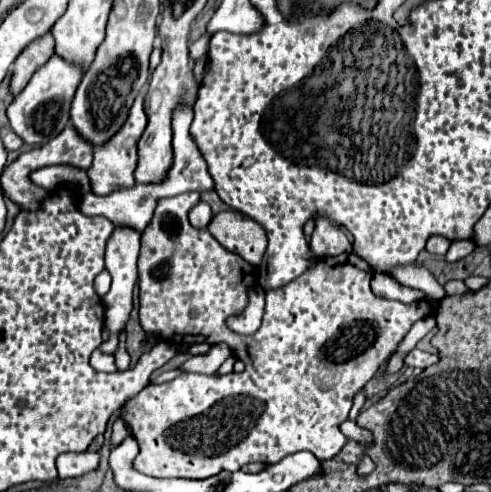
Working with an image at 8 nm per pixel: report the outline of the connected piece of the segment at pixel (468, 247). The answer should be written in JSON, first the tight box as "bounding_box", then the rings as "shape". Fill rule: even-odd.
{"bounding_box":[445,240,473,262],"shape":[[[457,240],[457,242],[451,242],[447,254],[445,254],[445,260],[447,262],[459,262],[463,260],[465,256],[469,256],[473,252],[473,244],[469,240]]]}

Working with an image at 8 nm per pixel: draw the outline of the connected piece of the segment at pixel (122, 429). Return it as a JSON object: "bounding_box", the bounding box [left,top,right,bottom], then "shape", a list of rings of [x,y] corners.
{"bounding_box":[111,418,129,446],"shape":[[[115,418],[115,422],[113,422],[113,436],[111,436],[111,444],[117,446],[117,444],[121,444],[127,436],[129,436],[129,428],[127,428],[127,424],[125,424],[121,418]]]}

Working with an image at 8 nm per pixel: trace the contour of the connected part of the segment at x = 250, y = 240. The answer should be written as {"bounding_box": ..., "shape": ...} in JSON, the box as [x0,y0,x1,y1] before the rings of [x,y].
{"bounding_box":[207,210,267,264],"shape":[[[225,210],[213,216],[207,230],[225,250],[239,254],[249,264],[261,264],[267,248],[267,234],[265,228],[253,218],[237,210]]]}

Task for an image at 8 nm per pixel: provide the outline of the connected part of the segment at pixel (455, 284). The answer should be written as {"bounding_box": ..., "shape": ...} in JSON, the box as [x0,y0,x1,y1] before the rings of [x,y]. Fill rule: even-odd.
{"bounding_box":[445,280,471,296],"shape":[[[451,280],[445,284],[445,296],[463,296],[463,294],[469,294],[471,290],[459,282],[459,280]]]}

